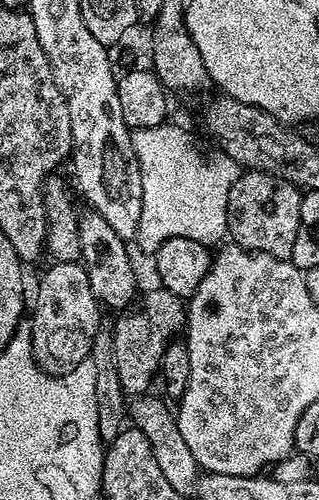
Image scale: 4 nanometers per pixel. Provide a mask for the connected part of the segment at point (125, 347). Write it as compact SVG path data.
M157 290L148 292L143 299L141 296L136 305L123 310L119 314L122 316L112 323L116 372L122 390L130 397L151 390L149 379L159 374L167 345L183 334L188 323L188 311L183 300L168 290Z

